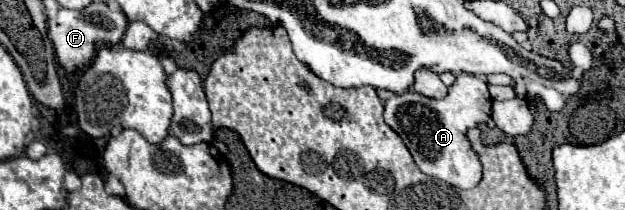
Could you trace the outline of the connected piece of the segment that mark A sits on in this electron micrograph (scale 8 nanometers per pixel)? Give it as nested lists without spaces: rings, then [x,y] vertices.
[[[460,73],[444,99],[430,99],[416,91],[392,95],[384,103],[384,121],[400,135],[422,173],[458,189],[472,189],[482,179],[482,165],[466,139],[466,131],[486,123],[490,119],[490,109],[492,99],[486,81],[477,75]]]

